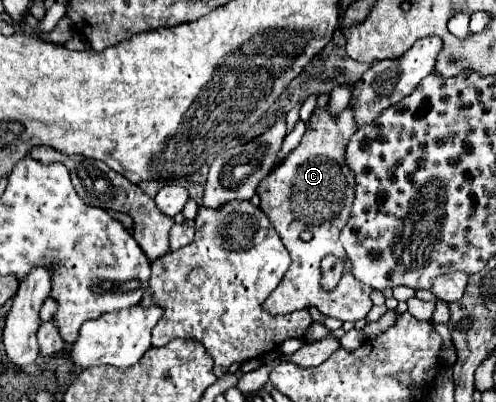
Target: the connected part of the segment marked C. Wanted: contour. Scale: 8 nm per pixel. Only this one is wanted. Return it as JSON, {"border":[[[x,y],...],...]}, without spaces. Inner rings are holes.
{"border":[[[329,105],[317,109],[311,115],[309,125],[313,127],[313,131],[307,131],[301,143],[257,187],[257,193],[261,195],[259,207],[269,217],[291,255],[289,271],[285,273],[277,289],[263,301],[263,309],[271,315],[281,315],[313,305],[323,315],[355,323],[367,317],[373,301],[369,297],[371,287],[365,287],[363,283],[353,279],[351,263],[339,241],[339,233],[349,219],[357,189],[355,175],[345,163],[345,147],[349,143],[349,137],[357,131],[357,123],[353,123],[353,107],[345,107],[339,115],[331,115]],[[305,231],[313,235],[311,241],[301,239]],[[327,255],[335,255],[345,263],[345,273],[333,291],[323,291],[319,285],[321,261]]]}

